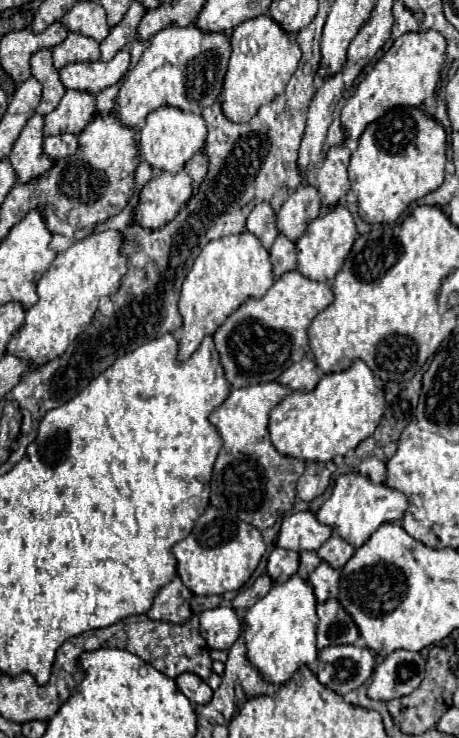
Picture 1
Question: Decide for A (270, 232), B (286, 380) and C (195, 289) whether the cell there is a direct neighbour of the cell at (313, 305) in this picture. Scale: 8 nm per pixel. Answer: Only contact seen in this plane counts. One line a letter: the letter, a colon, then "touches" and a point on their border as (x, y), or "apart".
A: apart
B: touches (291, 365)
C: touches (240, 305)

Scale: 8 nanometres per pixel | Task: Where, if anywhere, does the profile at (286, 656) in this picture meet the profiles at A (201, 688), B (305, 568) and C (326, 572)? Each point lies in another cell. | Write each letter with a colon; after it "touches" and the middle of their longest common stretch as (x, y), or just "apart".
A: apart
B: touches (301, 577)
C: touches (312, 590)

